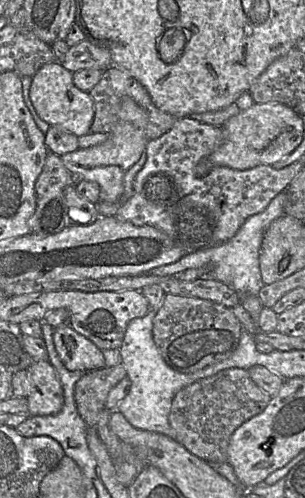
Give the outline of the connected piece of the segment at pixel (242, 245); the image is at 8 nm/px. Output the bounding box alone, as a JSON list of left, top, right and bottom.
[148,191,286,297]

